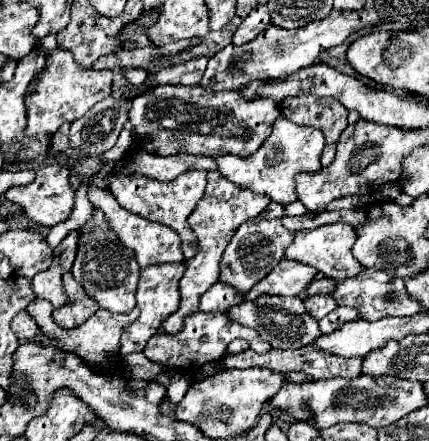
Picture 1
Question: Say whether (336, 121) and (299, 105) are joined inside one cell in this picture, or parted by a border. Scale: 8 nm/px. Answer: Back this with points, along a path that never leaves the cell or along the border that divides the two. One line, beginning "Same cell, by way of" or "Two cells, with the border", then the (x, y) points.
Same cell, by way of (335, 119), (320, 124)

